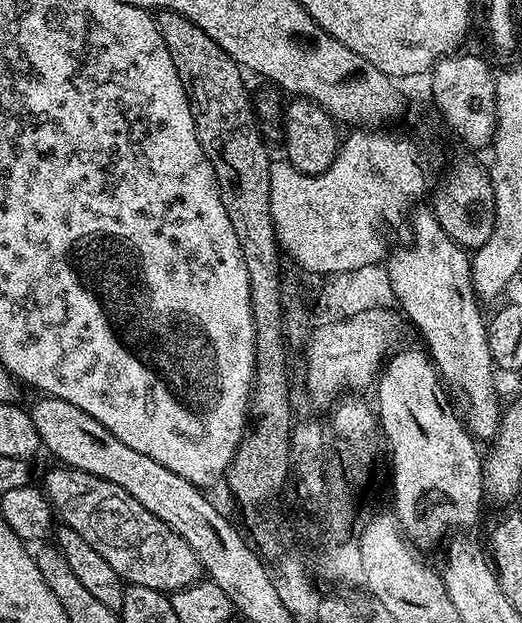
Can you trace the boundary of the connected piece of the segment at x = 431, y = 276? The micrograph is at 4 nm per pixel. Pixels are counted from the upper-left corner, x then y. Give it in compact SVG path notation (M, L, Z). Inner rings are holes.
M431 209L420 210L413 210L410 215L412 231L416 234L416 243L410 244L409 247L400 247L397 251L395 248L386 259L392 286L392 298L397 304L400 302L399 310L403 312L406 319L406 314L408 314L409 321L420 330L420 335L424 338L425 343L423 346L432 362L435 363L441 380L449 388L454 387L457 393L464 398L462 418L468 430L477 440L491 441L496 438L500 428L502 402L500 403L500 395L496 392L498 371L492 362L488 344L486 315L480 312L479 305L481 306L481 304L478 302L478 296L472 284L472 260L469 252L465 248L459 247L442 229L442 225L438 225L436 215Z

